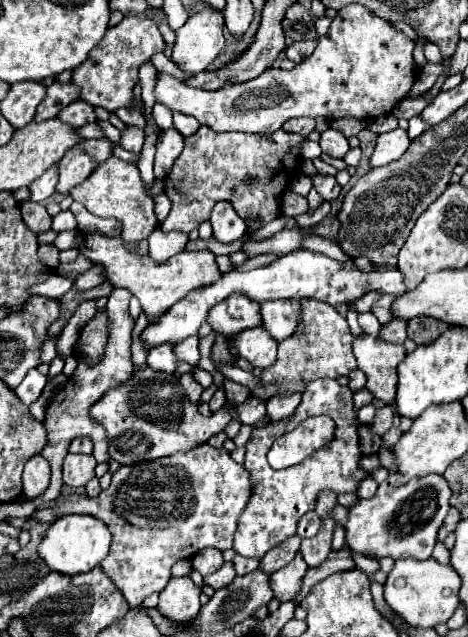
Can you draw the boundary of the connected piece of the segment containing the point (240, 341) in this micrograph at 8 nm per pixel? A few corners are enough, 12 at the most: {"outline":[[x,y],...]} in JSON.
{"outline":[[262,326],[230,338],[240,358],[254,368],[270,368],[276,342]]}

